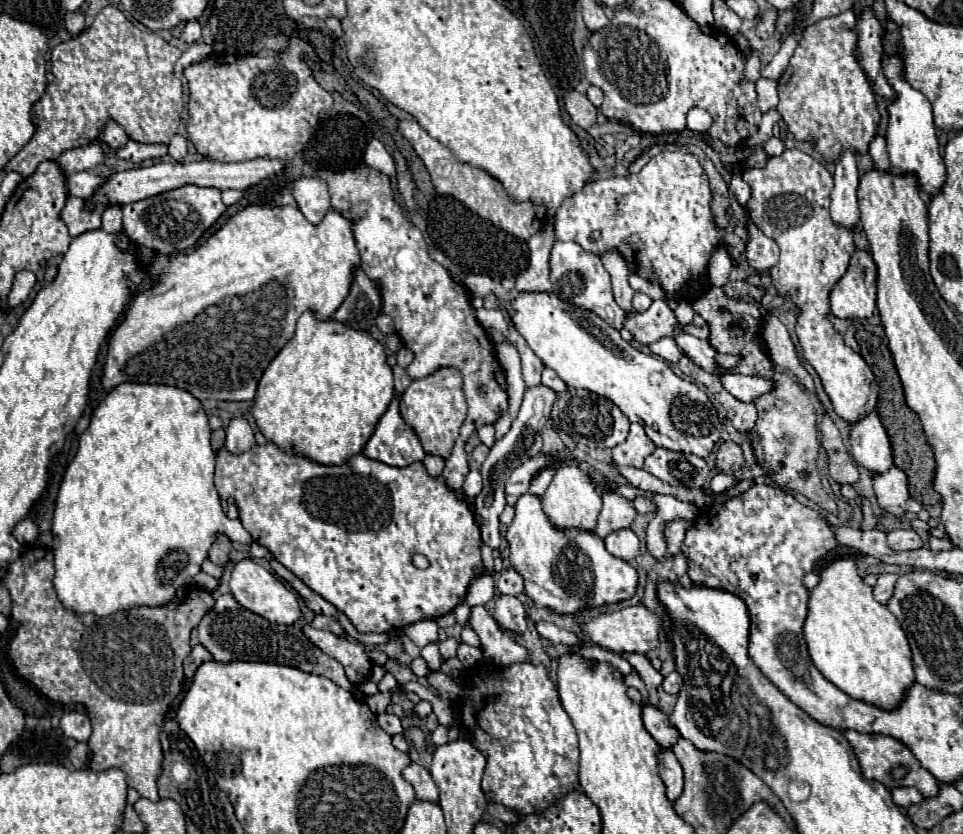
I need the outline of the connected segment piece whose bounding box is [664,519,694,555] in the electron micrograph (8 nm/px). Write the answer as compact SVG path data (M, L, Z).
M674 519L674 521L666 523L664 535L666 535L666 541L668 541L668 553L670 553L670 555L680 553L680 547L682 547L682 541L684 541L684 537L686 537L686 531L688 531L692 525L694 525L694 523L688 521L688 519Z

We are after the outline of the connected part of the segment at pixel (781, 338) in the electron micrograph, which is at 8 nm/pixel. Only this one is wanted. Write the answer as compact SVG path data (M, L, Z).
M768 313L764 317L764 325L762 325L762 337L766 339L768 351L770 351L770 359L778 365L778 367L788 367L806 389L814 389L812 377L808 375L808 371L802 367L796 349L790 341L790 335L786 331L786 327L780 323L780 319L772 313Z

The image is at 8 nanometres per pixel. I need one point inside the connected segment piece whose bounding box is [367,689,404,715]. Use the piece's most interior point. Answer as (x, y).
(377, 703)

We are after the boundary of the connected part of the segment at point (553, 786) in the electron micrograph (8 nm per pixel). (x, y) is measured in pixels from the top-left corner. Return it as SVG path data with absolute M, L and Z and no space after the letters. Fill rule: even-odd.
M528 661L512 663L506 667L480 663L466 671L464 683L442 671L428 673L426 681L442 699L458 703L462 729L466 733L470 731L472 745L488 761L482 777L482 791L490 803L502 803L506 809L518 815L536 815L578 787L578 737L570 717L566 711L562 711L556 685L552 683L544 665Z

